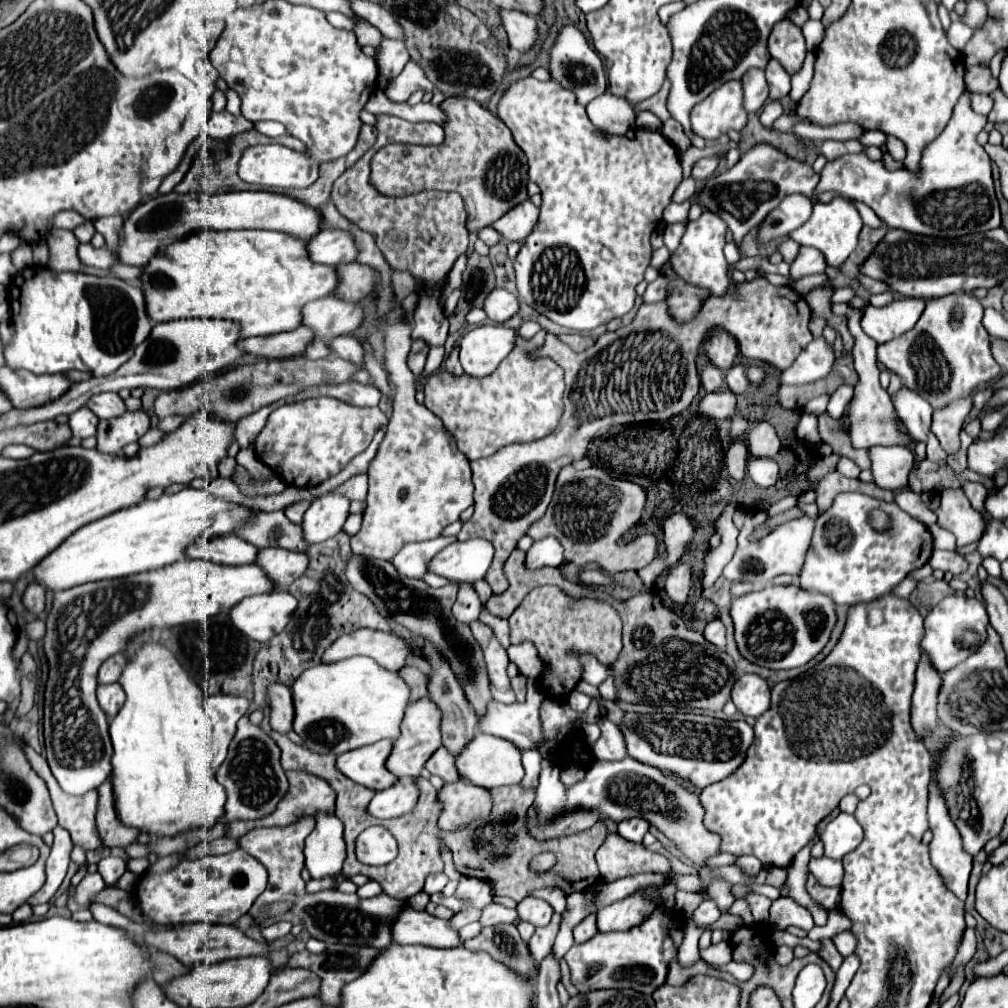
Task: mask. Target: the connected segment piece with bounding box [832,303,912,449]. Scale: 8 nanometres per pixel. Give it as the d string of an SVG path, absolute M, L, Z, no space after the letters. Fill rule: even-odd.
M836 303L832 307L832 311L836 315L842 315L848 319L848 331L852 333L854 337L854 347L852 347L852 353L854 353L854 369L858 373L858 383L856 383L856 391L854 391L854 399L850 401L850 411L848 411L848 417L850 417L850 427L852 427L852 445L854 447L876 447L876 445L900 445L900 447L910 447L912 443L912 437L902 431L902 423L894 411L894 405L888 397L888 393L880 387L880 381L878 381L878 375L880 375L880 369L876 365L876 343L874 339L866 337L866 333L862 331L860 327L860 319L862 319L862 309L856 309L852 307L850 303Z

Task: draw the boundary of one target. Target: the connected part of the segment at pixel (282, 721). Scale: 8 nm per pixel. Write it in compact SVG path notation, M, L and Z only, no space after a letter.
M272 685L270 691L270 703L272 703L272 713L270 713L270 727L280 733L292 731L292 721L294 721L294 703L292 703L292 693L284 685Z

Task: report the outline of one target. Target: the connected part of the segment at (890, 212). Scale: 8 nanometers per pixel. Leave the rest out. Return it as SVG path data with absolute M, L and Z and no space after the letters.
M968 91L960 97L944 131L922 151L922 177L906 171L890 171L884 161L872 161L864 153L842 155L828 161L820 173L820 183L812 195L818 203L820 193L834 191L846 199L866 203L890 229L898 227L916 235L946 237L952 231L988 231L1000 227L1000 207L994 195L990 173L990 157L976 143L978 133L986 125L986 117L970 109Z

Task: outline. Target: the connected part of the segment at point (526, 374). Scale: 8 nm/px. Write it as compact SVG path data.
M538 331L530 341L516 339L516 347L488 377L450 375L438 371L428 377L424 387L424 405L442 419L454 435L458 449L470 459L490 457L510 443L536 441L546 437L558 425L564 411L564 371L550 357L532 357L542 347L546 331Z

